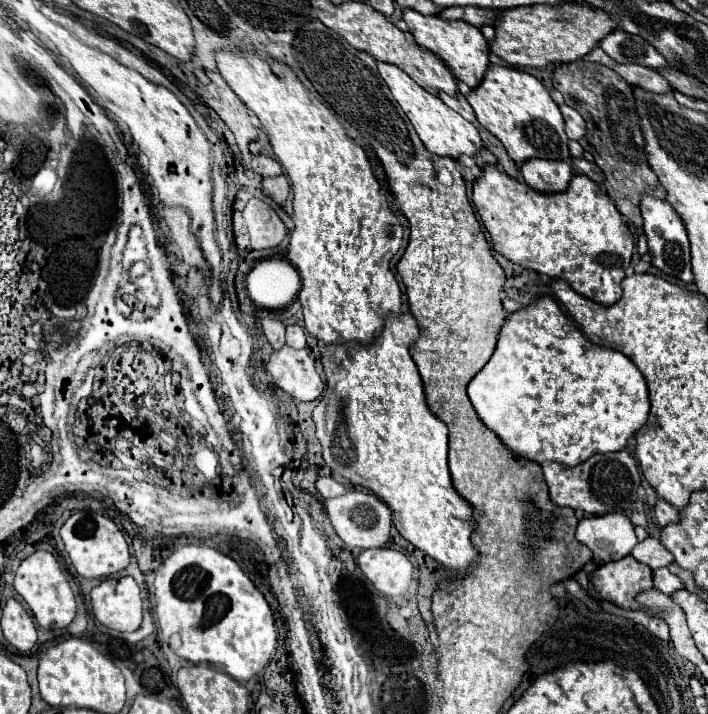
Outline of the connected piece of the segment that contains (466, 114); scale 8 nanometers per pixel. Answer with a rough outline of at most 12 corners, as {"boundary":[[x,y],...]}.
{"boundary":[[459,92],[457,98],[439,94],[439,98],[459,112],[465,120],[477,122],[473,108]]}

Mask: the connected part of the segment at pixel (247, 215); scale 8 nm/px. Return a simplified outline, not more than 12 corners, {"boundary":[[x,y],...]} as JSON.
{"boundary":[[259,198],[243,210],[251,246],[275,248],[287,228]]}

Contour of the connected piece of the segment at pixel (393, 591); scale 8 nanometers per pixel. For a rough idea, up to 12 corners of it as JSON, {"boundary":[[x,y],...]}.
{"boundary":[[395,548],[357,558],[364,577],[385,596],[403,596],[411,560]]}

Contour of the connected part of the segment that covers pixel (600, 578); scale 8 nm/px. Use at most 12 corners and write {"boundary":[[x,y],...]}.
{"boundary":[[627,556],[601,564],[591,582],[601,598],[639,610],[635,594],[653,570]]}

